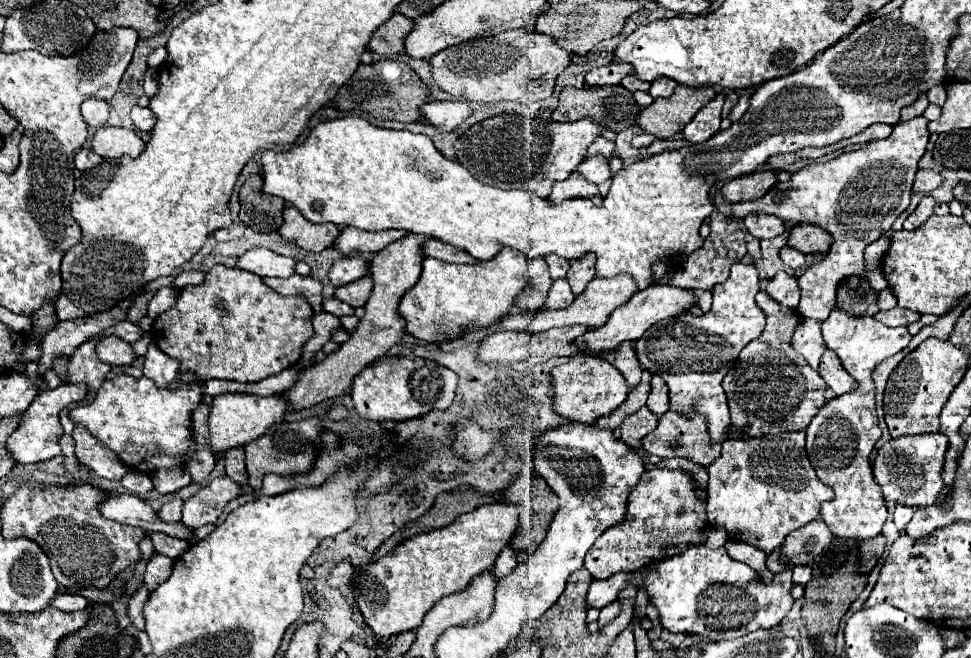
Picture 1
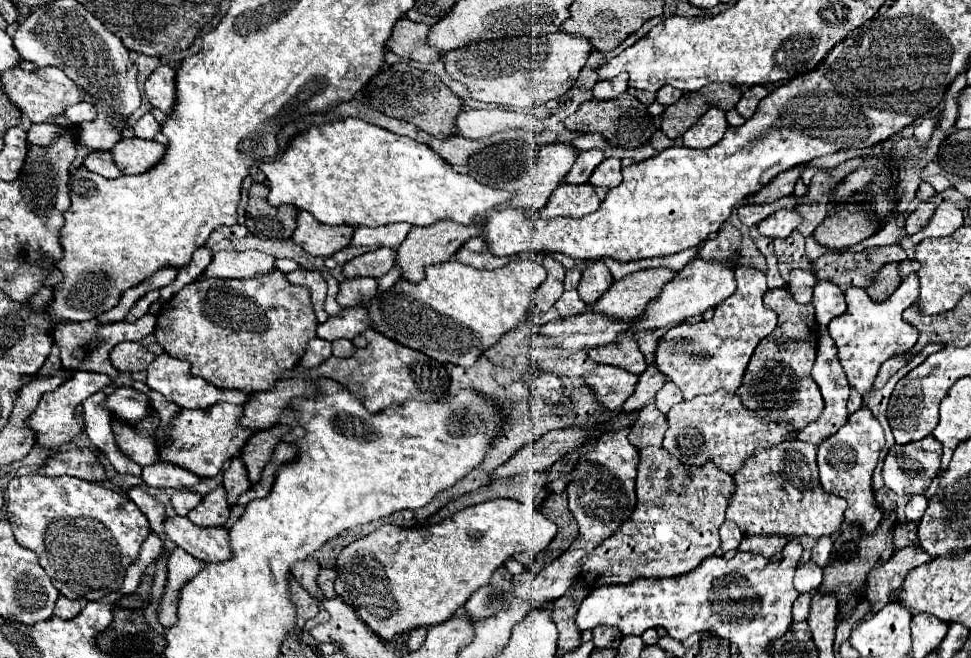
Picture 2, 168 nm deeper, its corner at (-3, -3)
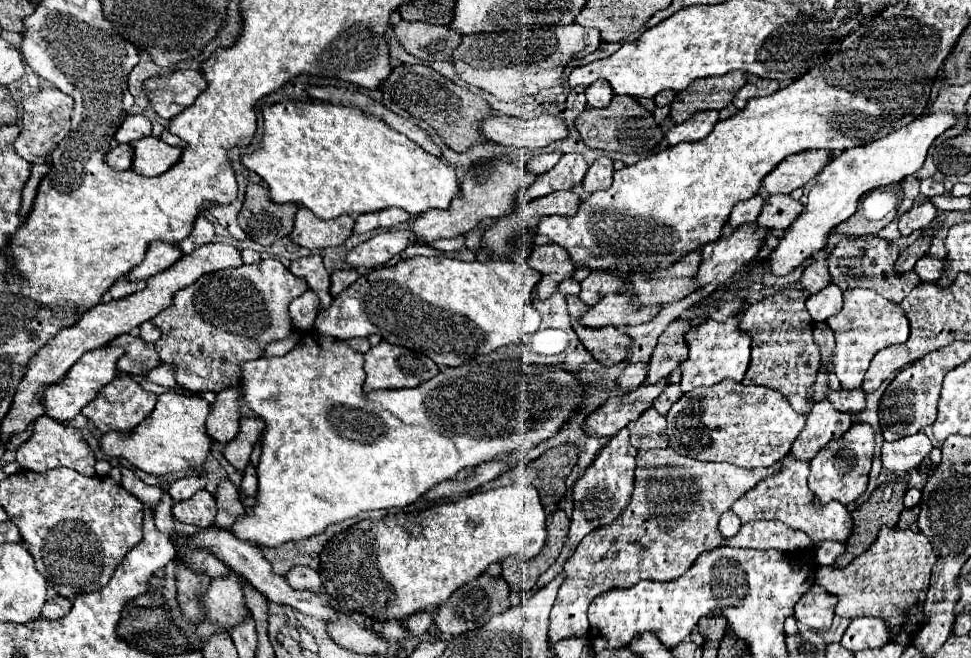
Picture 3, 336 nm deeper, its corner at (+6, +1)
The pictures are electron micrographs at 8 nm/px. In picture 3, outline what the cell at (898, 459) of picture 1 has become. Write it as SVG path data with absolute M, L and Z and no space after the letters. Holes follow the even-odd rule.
M916 433L912 437L904 437L894 443L884 443L882 447L882 463L886 469L906 475L916 469L932 451L932 443L924 433Z

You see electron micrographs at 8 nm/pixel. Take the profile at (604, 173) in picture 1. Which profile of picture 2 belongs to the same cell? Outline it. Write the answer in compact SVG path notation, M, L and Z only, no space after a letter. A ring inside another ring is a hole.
M605 159L591 173L589 183L595 187L617 187L621 183L621 159Z

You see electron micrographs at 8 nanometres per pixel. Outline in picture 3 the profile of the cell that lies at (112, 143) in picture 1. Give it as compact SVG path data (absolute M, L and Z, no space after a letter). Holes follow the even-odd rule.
M152 135L146 139L138 139L136 143L132 143L132 147L134 147L132 171L146 177L156 177L166 173L180 161L182 155L182 147L172 147Z

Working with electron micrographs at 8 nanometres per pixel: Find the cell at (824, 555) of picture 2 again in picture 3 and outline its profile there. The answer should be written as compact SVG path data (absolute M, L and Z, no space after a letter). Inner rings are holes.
M824 541L820 545L814 547L814 559L818 565L826 565L832 567L836 563L836 559L846 551L844 543L838 541Z

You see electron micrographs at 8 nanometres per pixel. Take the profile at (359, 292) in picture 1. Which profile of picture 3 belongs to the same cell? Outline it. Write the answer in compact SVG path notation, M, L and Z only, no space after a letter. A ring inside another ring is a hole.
M338 269L338 271L332 271L332 289L330 289L330 295L336 297L346 287L350 287L358 277L360 277L360 273L356 269Z

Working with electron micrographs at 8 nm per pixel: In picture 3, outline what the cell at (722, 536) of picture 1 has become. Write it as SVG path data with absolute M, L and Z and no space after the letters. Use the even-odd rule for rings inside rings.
M726 511L724 515L722 515L722 519L720 519L720 525L718 525L718 529L720 529L720 533L722 533L722 537L734 537L736 533L738 533L738 529L740 529L740 519L738 519L738 515L736 513L732 513L732 511Z

